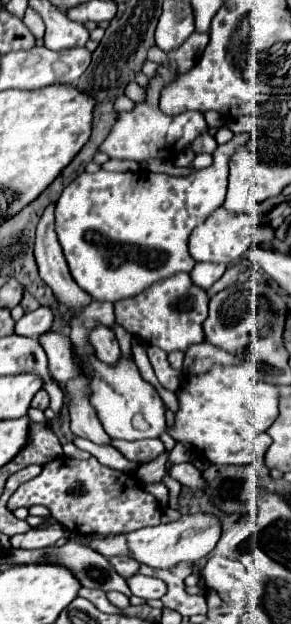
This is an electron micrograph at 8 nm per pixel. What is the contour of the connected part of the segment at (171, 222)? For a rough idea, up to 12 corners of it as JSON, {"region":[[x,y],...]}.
{"region":[[249,133],[187,177],[81,173],[55,205],[97,301],[191,271]]}

